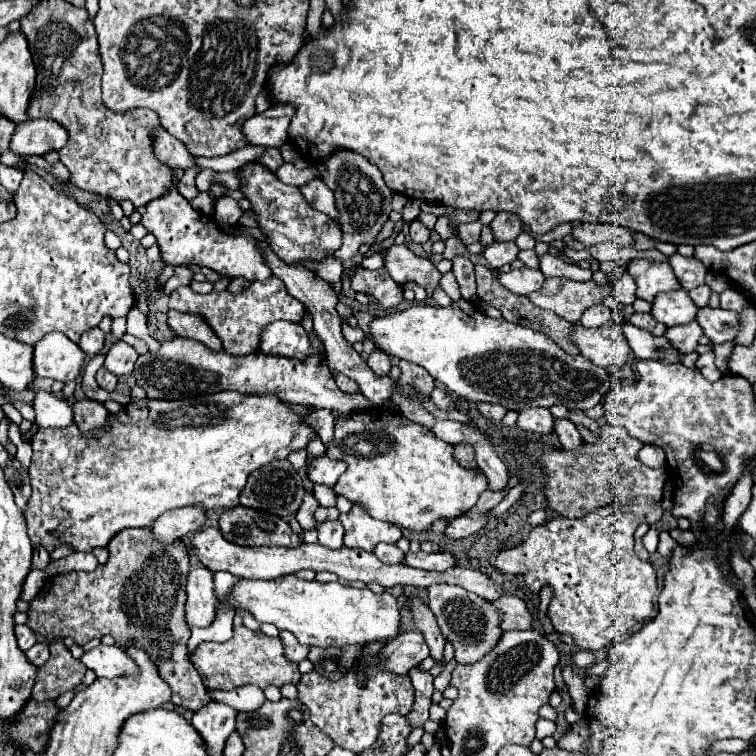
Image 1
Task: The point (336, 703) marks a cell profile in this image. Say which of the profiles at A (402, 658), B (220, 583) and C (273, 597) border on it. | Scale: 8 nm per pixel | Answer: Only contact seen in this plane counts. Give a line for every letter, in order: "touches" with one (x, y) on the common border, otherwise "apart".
A: touches (383, 667)
B: apart
C: touches (372, 642)

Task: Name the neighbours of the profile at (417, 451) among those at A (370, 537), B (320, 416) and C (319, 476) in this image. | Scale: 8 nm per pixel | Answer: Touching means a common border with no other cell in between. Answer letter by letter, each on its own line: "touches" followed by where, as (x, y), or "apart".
A: touches (376, 518)
B: touches (332, 434)
C: touches (341, 460)

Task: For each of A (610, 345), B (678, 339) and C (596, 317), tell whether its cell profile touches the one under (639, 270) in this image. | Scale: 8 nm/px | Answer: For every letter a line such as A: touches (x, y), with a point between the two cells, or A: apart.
A: apart
B: apart
C: apart

